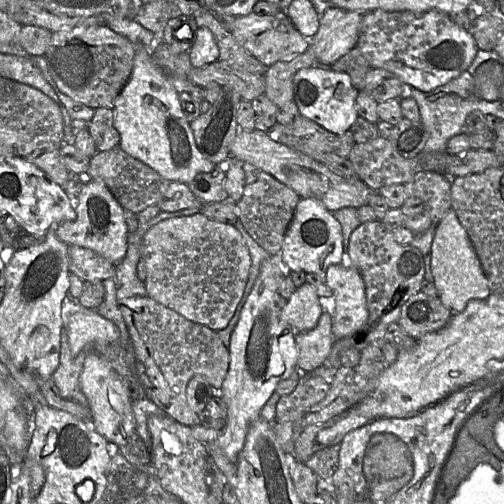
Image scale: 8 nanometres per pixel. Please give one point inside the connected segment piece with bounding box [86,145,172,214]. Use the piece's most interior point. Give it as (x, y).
(136, 186)

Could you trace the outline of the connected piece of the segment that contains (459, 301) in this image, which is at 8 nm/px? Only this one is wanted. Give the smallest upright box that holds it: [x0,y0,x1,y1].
[431,209,491,314]

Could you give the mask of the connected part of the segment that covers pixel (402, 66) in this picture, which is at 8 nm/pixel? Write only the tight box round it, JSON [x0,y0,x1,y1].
[356,10,478,92]

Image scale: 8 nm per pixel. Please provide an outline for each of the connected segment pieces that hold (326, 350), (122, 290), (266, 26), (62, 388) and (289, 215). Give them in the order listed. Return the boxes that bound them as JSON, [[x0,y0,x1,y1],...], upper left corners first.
[[296,313,334,372],[114,209,200,304],[232,12,310,67],[52,326,88,405],[237,172,300,261]]

